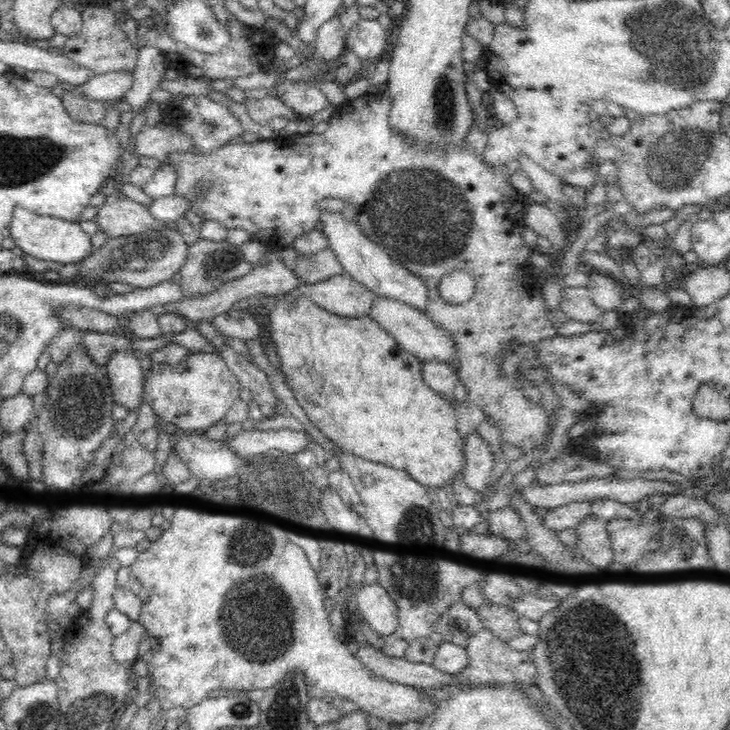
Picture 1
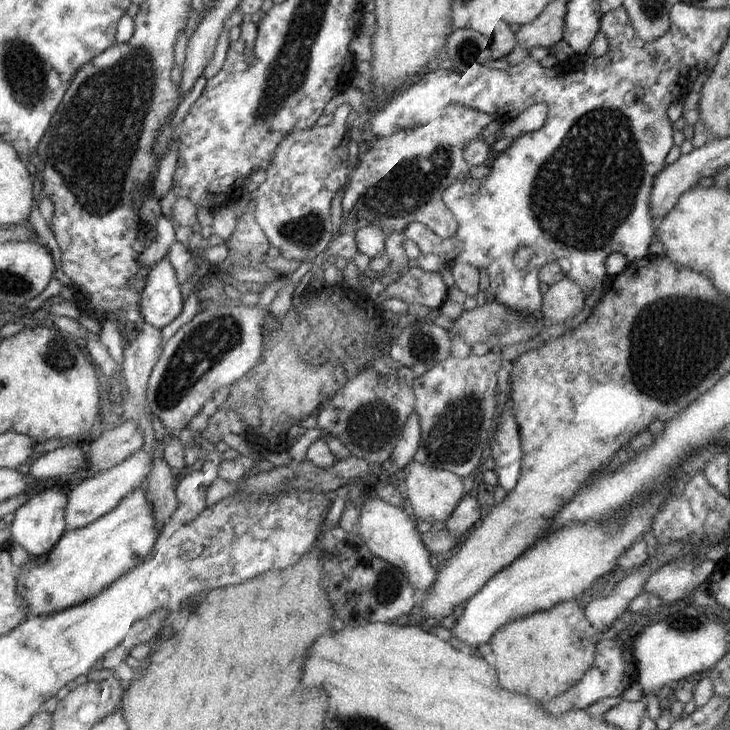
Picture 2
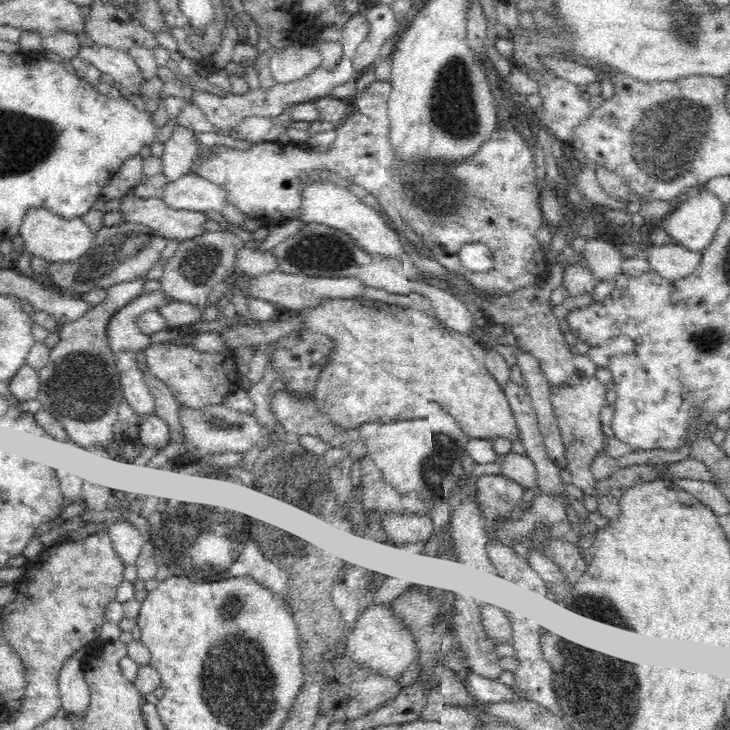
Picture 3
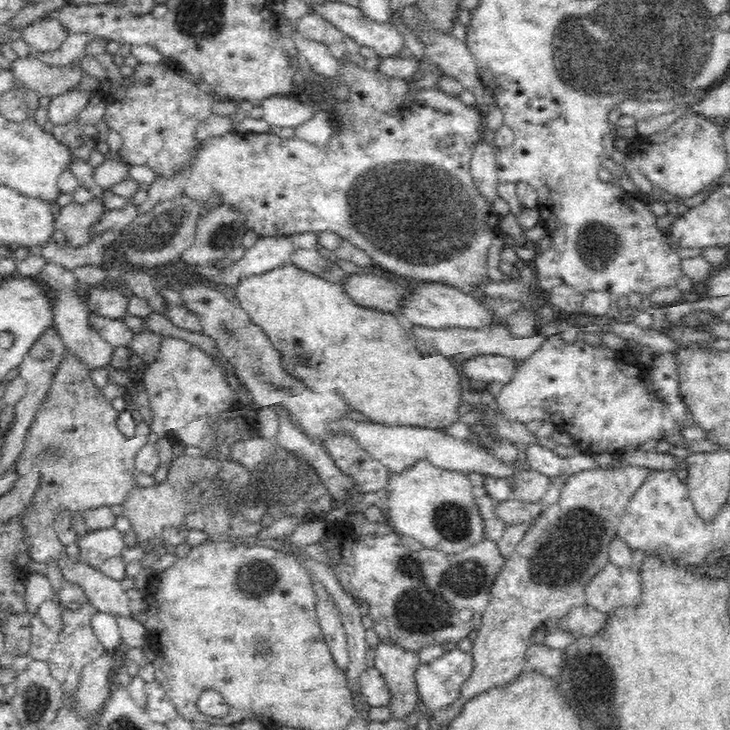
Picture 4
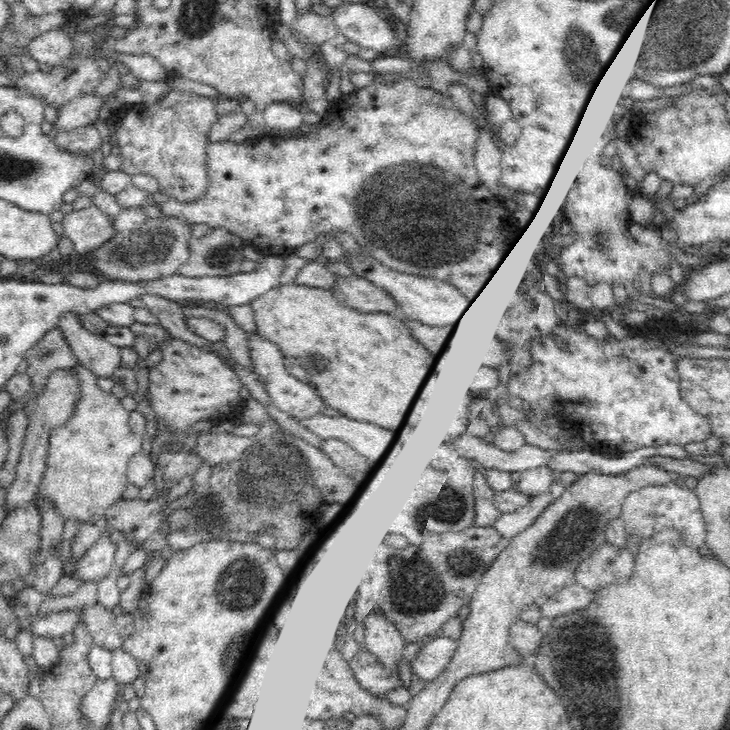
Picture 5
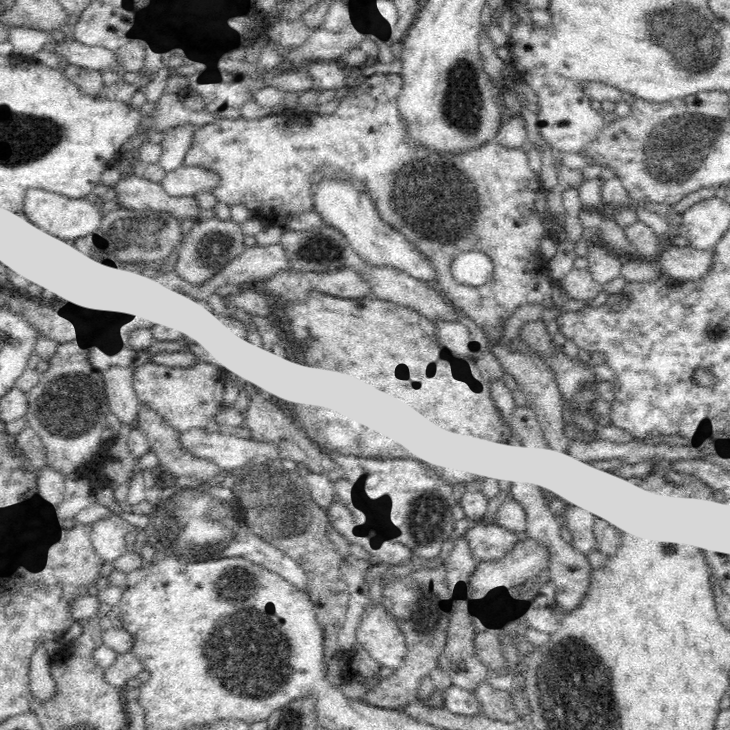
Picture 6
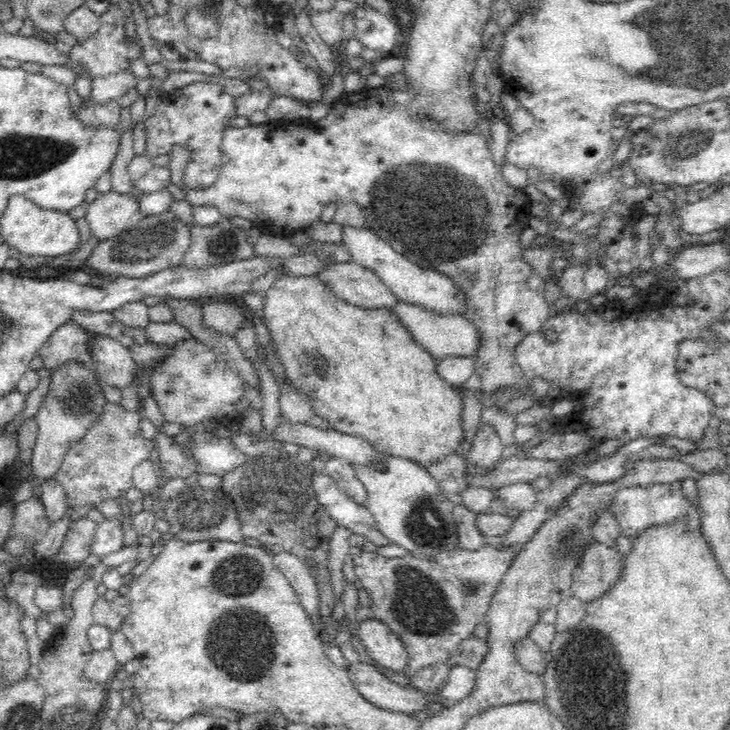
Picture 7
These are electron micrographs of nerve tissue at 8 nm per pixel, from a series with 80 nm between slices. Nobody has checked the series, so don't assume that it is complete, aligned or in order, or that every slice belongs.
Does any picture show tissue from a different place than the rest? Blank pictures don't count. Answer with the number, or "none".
2

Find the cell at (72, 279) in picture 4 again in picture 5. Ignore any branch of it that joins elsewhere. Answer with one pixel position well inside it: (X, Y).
(100, 357)

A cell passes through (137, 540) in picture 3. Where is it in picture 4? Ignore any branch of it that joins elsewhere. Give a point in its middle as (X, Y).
(95, 548)

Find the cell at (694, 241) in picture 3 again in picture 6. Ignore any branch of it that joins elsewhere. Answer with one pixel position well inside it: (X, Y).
(704, 224)

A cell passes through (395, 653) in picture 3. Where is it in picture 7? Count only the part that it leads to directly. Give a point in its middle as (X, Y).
(384, 648)

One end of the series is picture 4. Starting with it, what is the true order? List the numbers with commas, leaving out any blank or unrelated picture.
4, 5, 7, 1, 6, 3

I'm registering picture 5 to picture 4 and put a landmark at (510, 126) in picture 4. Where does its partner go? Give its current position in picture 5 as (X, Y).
(515, 129)

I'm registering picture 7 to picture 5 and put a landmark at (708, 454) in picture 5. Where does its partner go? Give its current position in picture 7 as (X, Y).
(702, 439)

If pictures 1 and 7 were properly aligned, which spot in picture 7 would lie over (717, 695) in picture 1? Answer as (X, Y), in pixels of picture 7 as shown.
(706, 705)

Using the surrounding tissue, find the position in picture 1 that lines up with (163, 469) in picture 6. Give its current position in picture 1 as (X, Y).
(175, 469)

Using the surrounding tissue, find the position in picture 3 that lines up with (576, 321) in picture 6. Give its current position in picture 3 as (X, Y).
(575, 319)

